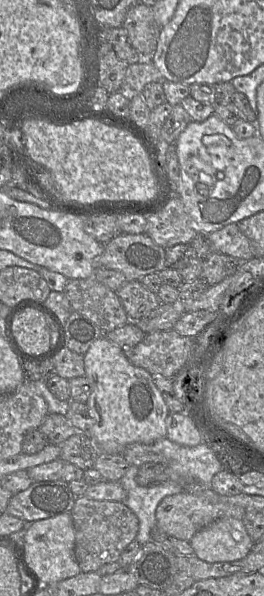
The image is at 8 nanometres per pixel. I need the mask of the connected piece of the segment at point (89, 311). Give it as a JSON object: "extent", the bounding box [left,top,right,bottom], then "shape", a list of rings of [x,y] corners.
{"extent":[63,277,130,334],"shape":[[[92,277],[69,279],[63,292],[73,311],[90,319],[104,334],[130,321],[116,291]]]}

